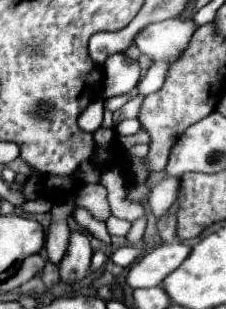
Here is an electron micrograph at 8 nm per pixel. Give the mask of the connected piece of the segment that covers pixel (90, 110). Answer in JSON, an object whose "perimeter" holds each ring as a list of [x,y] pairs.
{"perimeter":[[[93,101],[77,119],[79,129],[87,133],[95,133],[101,127],[103,121],[103,101]]]}

